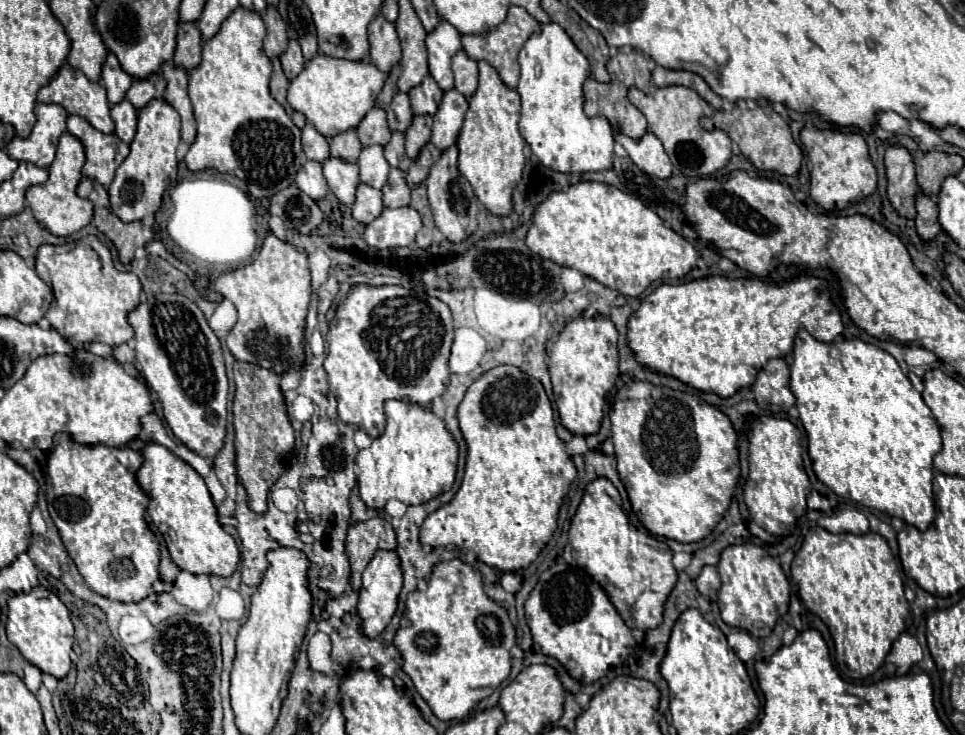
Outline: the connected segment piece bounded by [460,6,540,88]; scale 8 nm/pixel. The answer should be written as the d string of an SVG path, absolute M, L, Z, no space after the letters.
M510 6L506 20L502 24L498 24L494 30L482 32L482 34L460 34L460 38L462 38L462 48L466 50L466 54L472 60L486 60L488 64L492 64L496 68L496 72L500 74L504 84L514 88L518 84L518 78L520 78L518 52L524 46L524 42L530 38L530 34L534 34L536 30L540 30L540 24L524 8Z

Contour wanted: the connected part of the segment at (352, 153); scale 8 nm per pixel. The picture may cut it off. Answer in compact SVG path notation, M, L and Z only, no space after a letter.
M350 128L346 132L338 132L330 138L330 152L338 158L348 158L348 162L356 162L360 150L362 150L362 144L358 140L356 128Z

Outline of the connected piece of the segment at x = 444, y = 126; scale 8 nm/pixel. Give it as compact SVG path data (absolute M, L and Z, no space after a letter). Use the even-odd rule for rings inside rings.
M456 88L444 92L438 112L434 114L434 126L430 138L438 150L444 150L444 146L452 146L456 142L466 110L468 100L464 94L460 94Z

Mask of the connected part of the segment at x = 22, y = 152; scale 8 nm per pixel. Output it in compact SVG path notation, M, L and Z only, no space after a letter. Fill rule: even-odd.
M38 102L36 108L36 126L28 138L14 136L8 144L8 154L16 160L26 160L38 166L48 168L54 160L60 134L66 130L68 112L60 104Z

